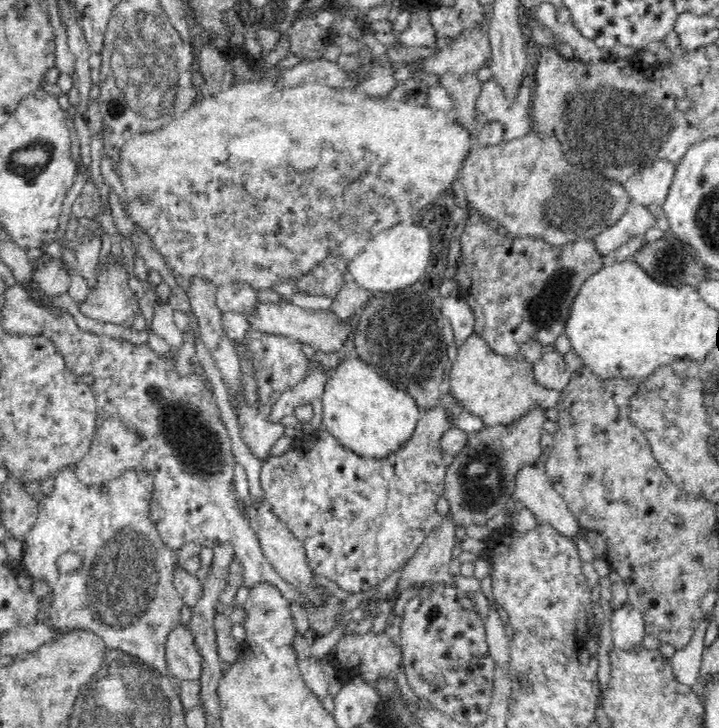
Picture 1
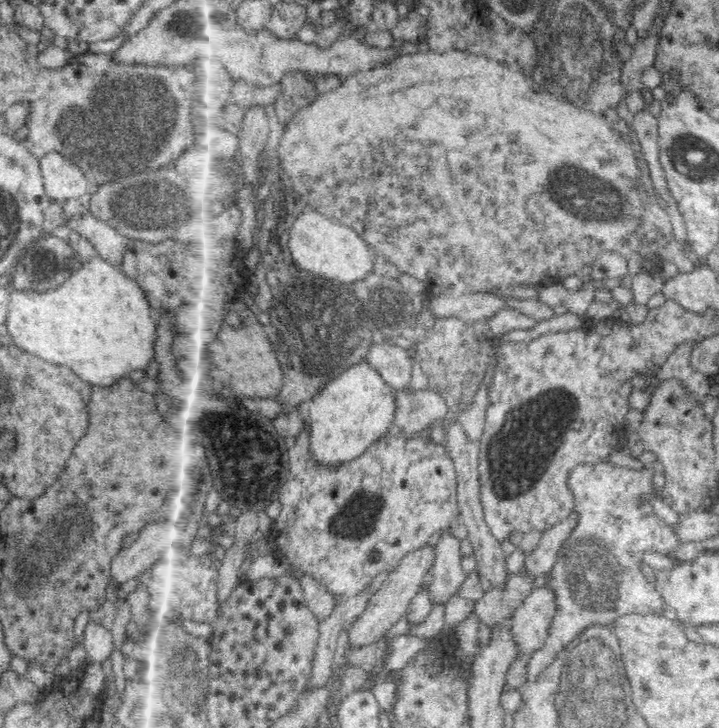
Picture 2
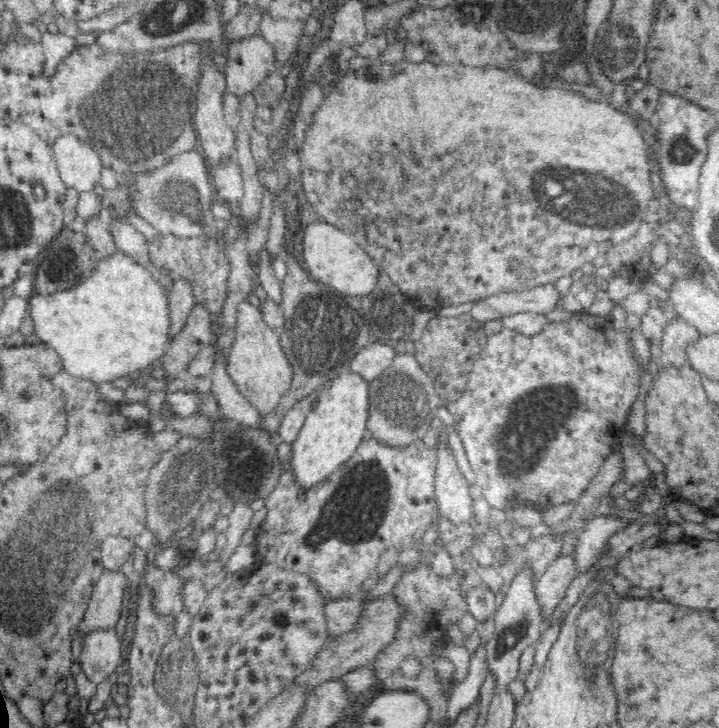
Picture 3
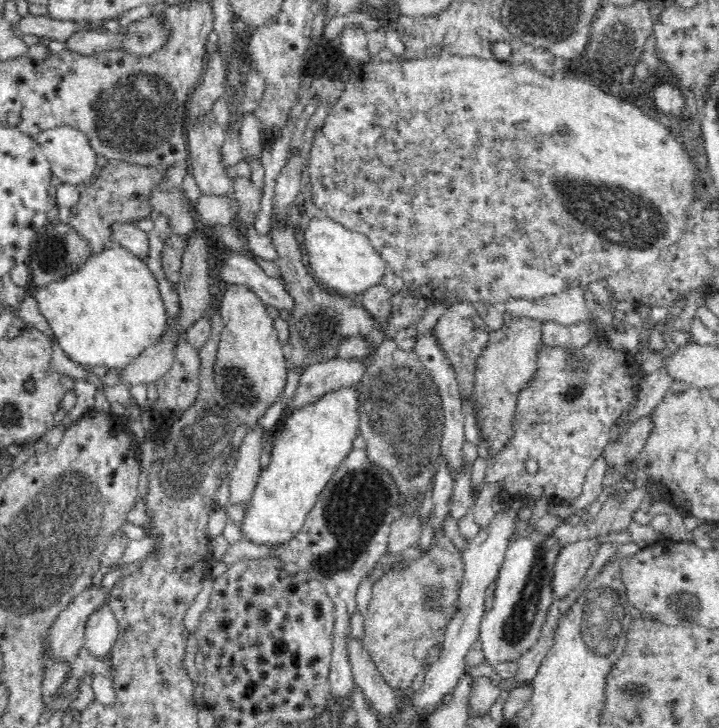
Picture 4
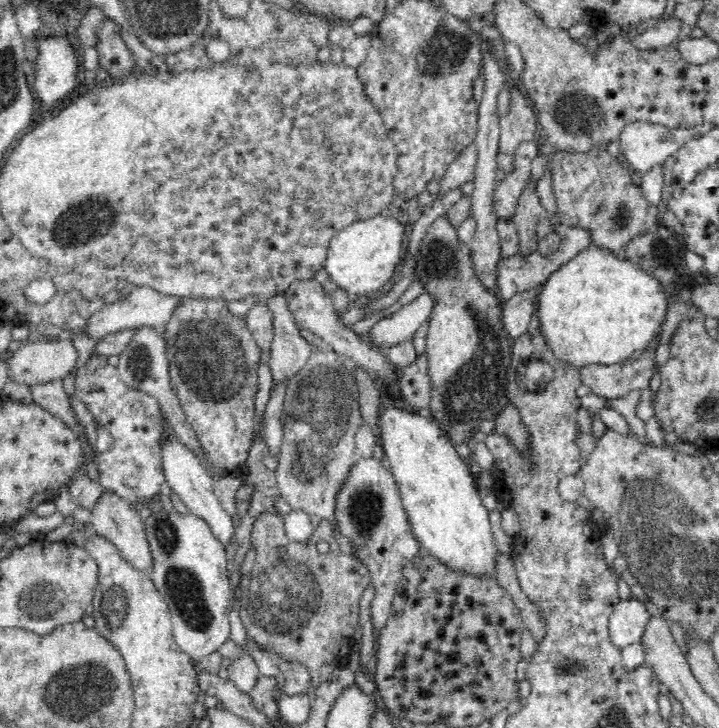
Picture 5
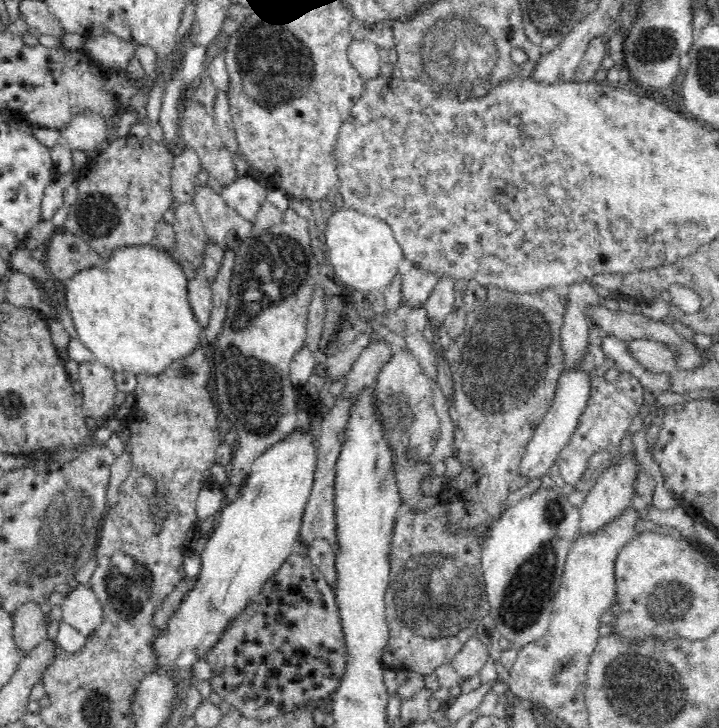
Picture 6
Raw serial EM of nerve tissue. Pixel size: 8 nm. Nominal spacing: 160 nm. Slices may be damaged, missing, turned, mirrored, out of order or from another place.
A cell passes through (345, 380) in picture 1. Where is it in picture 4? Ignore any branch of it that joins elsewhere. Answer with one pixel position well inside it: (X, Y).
(308, 448)

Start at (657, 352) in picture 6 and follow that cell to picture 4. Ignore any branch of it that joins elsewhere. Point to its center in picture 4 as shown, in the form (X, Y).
(705, 367)

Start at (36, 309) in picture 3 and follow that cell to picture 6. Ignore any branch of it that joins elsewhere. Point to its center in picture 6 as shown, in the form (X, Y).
(133, 312)

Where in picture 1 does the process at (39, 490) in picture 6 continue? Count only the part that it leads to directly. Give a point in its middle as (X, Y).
(668, 549)

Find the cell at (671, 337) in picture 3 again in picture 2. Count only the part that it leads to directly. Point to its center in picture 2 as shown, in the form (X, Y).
(702, 357)

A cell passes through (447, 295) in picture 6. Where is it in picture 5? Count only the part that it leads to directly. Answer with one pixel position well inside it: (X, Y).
(289, 351)

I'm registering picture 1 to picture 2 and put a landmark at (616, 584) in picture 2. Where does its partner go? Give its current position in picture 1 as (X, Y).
(97, 588)

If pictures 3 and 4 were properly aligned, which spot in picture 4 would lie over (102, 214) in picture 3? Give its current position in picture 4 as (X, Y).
(89, 210)

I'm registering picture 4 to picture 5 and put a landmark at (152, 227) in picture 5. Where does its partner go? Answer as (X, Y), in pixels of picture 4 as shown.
(566, 227)

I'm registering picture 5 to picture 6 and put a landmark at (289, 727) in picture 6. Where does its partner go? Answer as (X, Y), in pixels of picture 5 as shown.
(429, 727)

